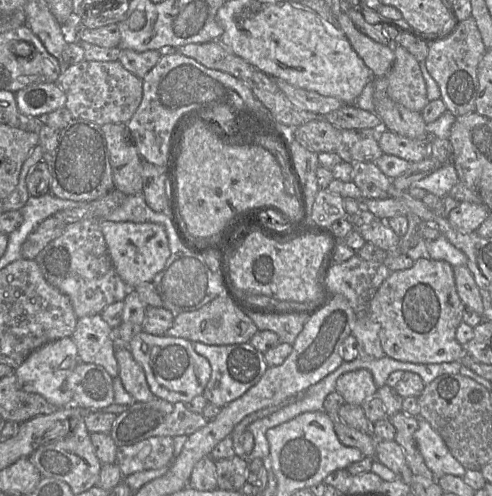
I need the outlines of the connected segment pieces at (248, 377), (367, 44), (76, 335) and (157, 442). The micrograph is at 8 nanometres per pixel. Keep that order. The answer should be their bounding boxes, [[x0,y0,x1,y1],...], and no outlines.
[[192,342,268,407],[336,11,395,76],[71,314,118,378],[117,436,174,477]]

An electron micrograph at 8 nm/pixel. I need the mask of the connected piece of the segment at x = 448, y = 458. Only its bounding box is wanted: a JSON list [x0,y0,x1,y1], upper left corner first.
[413,416,466,479]

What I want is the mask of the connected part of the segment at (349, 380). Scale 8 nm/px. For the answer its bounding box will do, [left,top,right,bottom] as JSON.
[336,369,377,406]

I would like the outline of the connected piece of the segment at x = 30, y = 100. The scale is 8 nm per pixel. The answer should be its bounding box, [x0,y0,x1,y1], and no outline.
[15,83,65,117]

